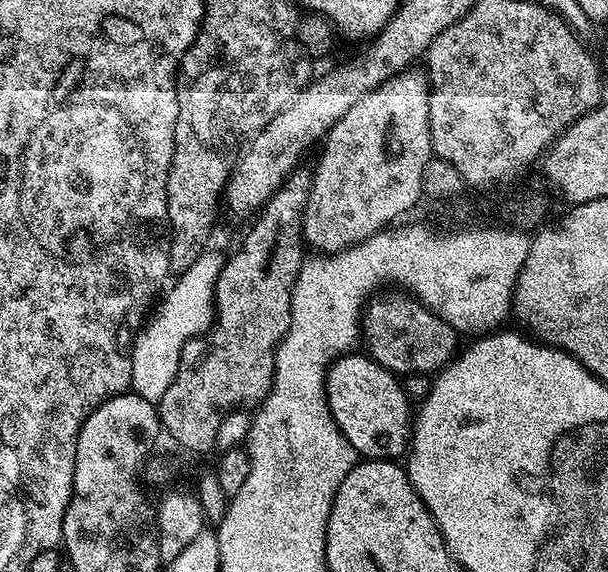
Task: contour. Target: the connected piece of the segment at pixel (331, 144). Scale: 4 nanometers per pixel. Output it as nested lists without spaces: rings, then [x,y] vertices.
[[[416,69],[388,79],[378,89],[366,93],[358,105],[338,120],[323,140],[324,152],[314,163],[312,188],[306,209],[302,213],[304,242],[320,253],[337,253],[354,247],[371,235],[395,224],[399,215],[404,215],[424,195],[422,169],[434,158],[430,137],[430,101],[428,81]]]

